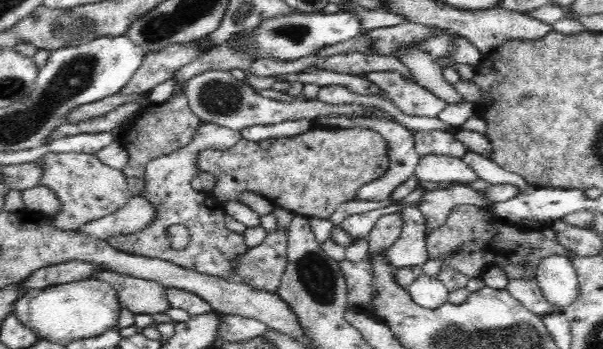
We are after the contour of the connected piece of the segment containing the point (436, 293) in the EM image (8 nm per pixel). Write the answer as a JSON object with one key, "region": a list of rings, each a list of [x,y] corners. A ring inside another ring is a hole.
{"region":[[[424,273],[409,285],[408,290],[416,304],[430,309],[444,305],[449,296],[448,288],[440,282],[438,276],[428,276]]]}

